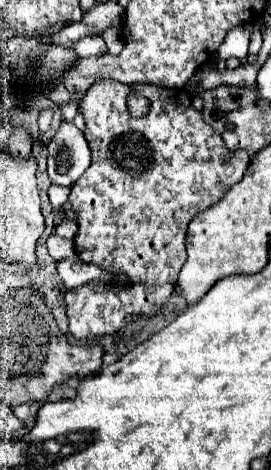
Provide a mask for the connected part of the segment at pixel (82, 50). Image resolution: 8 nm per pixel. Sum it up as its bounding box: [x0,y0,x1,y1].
[72,36,107,58]

